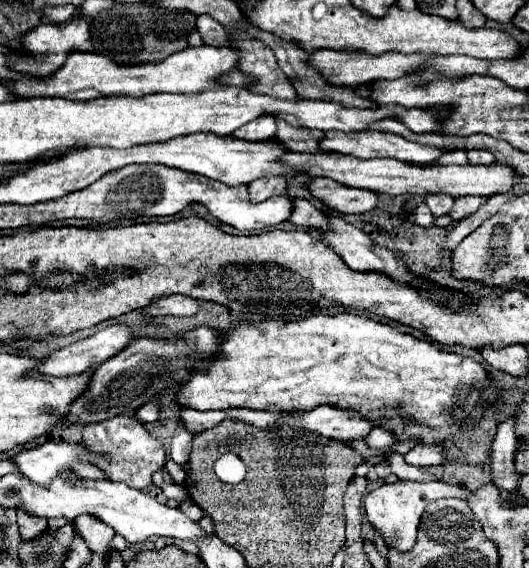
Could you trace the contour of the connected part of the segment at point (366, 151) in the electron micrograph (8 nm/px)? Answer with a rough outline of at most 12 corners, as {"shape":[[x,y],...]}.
{"shape":[[327,132],[325,152],[433,164],[447,152],[399,134]]}

